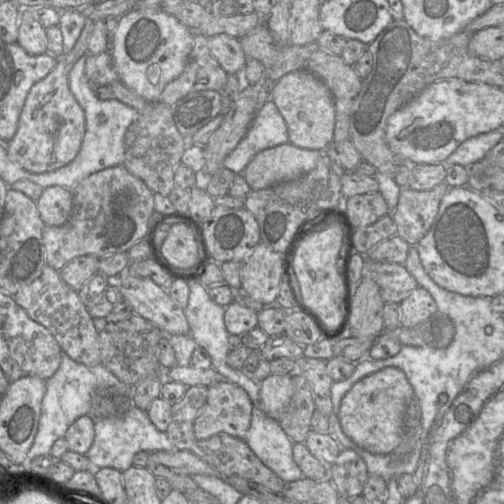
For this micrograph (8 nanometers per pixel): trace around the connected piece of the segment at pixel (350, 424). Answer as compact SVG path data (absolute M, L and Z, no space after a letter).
M385 367L372 373L357 381L343 397L338 412L342 430L371 453L391 453L402 441L405 413L413 397L413 388L401 369Z

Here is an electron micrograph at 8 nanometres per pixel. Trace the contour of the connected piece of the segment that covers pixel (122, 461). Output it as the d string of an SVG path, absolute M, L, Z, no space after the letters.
M134 406L119 417L95 419L94 440L85 454L91 469L113 468L121 473L132 466L138 452L172 451L176 449L165 432L159 431L148 417L147 411Z

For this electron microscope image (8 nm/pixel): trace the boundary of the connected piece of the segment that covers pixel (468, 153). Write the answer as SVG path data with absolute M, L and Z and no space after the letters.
M503 128L470 137L462 142L445 161L439 162L444 166L459 164L470 166L485 158L486 154L502 140Z

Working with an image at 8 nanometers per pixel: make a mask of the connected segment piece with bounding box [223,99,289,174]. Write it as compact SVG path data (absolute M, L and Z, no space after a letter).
M272 99L257 112L248 132L225 158L223 167L242 173L261 151L289 142L288 127Z

